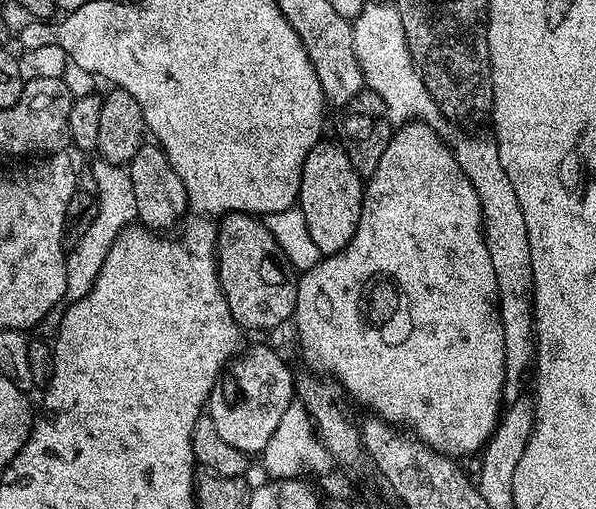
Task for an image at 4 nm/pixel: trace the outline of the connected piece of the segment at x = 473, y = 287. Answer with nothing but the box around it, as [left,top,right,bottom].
[293,120,505,460]

